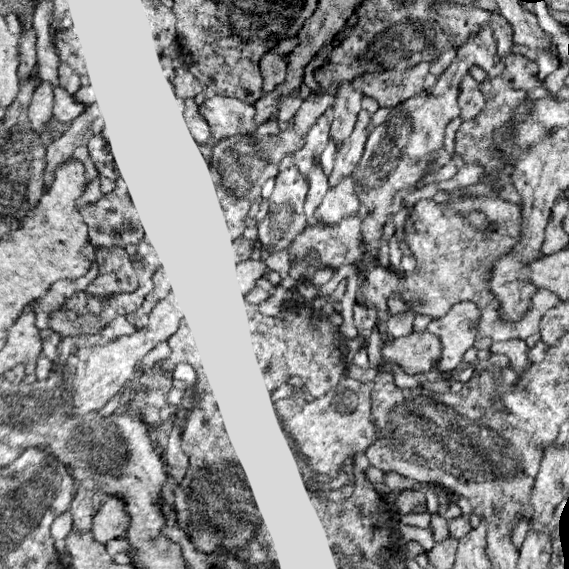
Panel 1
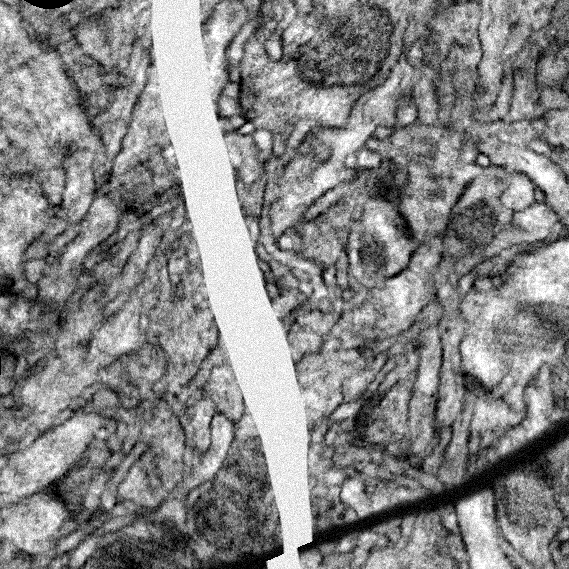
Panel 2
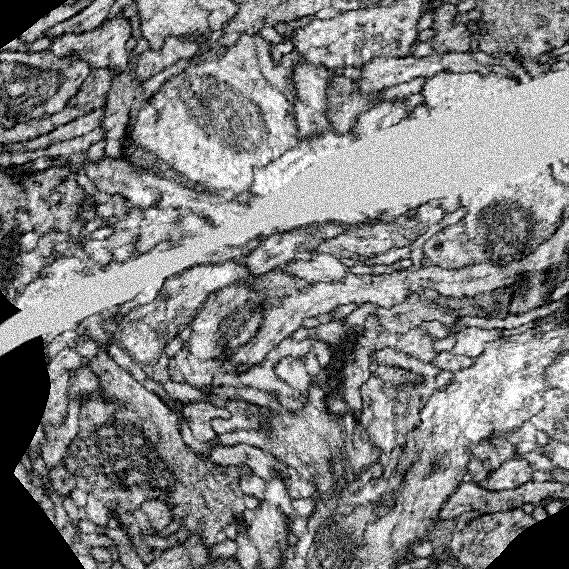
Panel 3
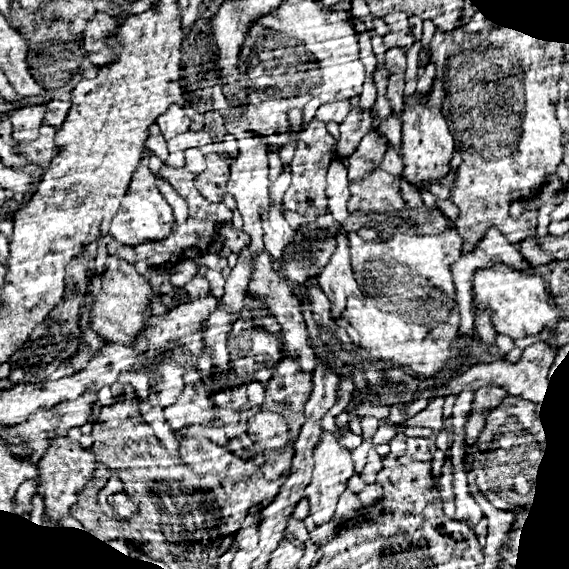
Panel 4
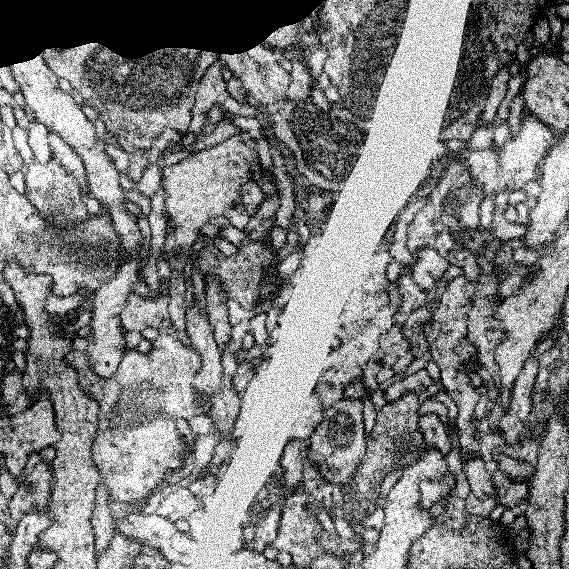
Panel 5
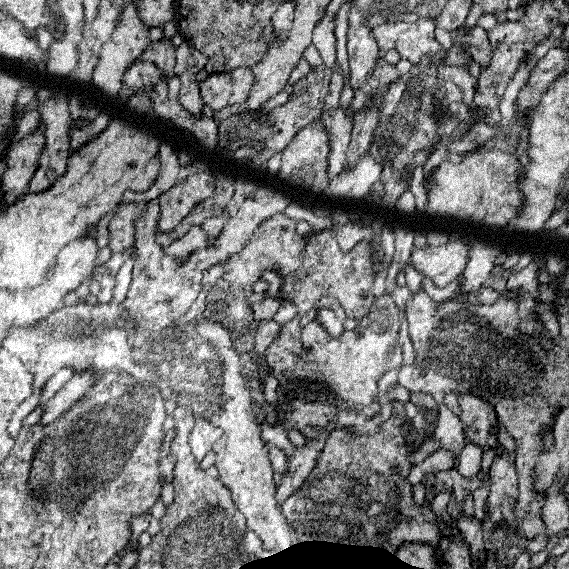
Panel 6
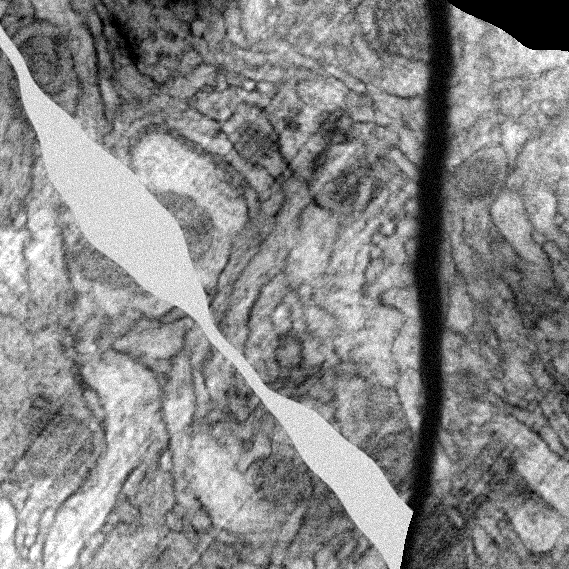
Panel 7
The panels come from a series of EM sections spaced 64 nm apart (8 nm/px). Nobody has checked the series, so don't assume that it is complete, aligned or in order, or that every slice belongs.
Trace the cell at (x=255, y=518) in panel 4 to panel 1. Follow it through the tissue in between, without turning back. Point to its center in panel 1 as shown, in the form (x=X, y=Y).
(x=348, y=104)

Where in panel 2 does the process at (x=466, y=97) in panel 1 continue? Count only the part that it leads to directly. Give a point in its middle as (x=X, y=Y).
(x=520, y=133)

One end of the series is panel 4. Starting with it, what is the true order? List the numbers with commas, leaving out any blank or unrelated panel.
4, 3, 7, 2, 5, 6, 1

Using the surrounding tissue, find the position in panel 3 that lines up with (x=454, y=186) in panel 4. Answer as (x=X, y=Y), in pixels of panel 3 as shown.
(x=301, y=24)

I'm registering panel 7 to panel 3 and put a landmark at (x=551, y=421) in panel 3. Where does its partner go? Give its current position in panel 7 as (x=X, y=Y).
(x=484, y=441)

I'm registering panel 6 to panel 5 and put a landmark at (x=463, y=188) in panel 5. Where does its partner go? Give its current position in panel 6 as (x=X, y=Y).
(x=127, y=328)

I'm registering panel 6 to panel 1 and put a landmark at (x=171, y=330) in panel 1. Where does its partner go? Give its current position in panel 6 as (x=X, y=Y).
(x=253, y=232)

